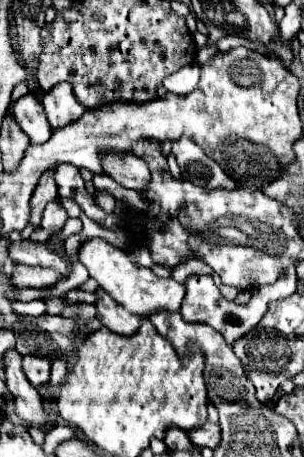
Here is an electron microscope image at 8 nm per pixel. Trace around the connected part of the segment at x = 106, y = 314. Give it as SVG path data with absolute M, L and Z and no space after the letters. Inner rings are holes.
M97 291L97 301L95 301L95 307L97 307L97 319L107 327L111 329L113 333L119 333L119 335L133 335L139 327L139 315L131 315L127 309L119 307L119 303L115 303L115 299L111 299L111 295L107 295L107 291Z

